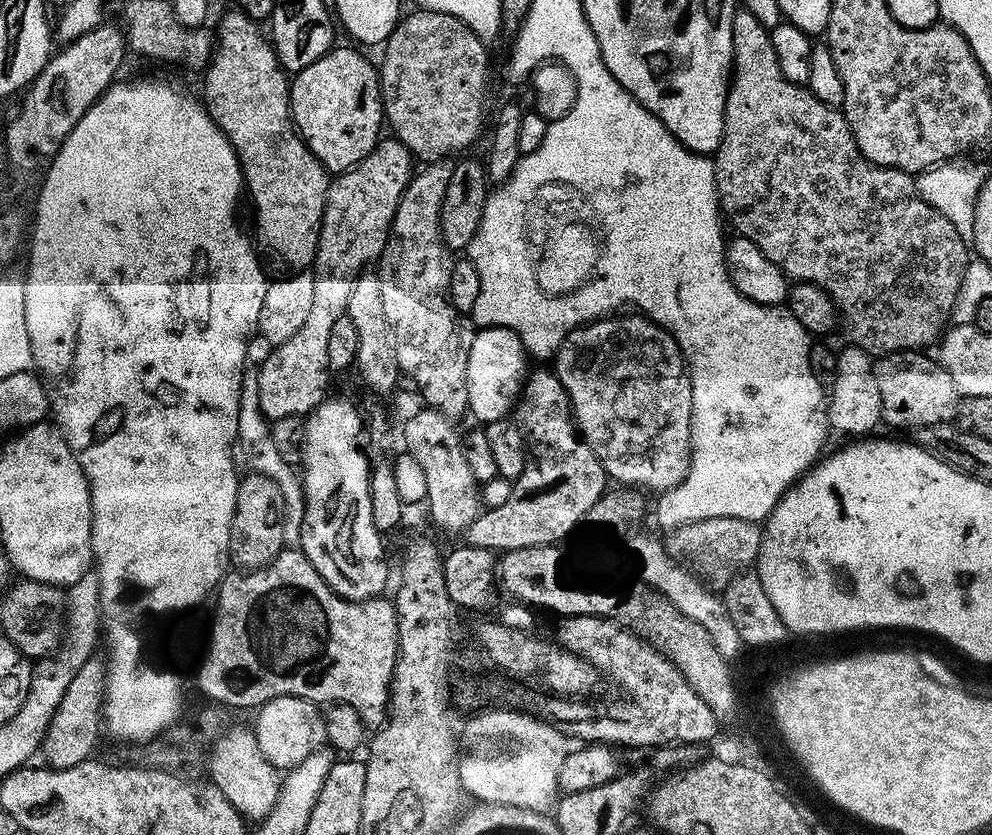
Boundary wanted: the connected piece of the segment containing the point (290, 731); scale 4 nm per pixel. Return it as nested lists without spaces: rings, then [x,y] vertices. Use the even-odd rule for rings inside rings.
[[[279,696],[260,705],[255,716],[254,731],[258,746],[262,746],[262,754],[266,754],[268,761],[277,770],[293,768],[298,762],[302,762],[302,758],[306,758],[306,754],[310,754],[316,748],[325,747],[325,717],[311,700],[303,700],[297,696]]]

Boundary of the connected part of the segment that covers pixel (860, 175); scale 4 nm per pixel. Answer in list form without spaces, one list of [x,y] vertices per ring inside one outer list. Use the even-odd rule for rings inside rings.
[[[737,7],[732,13],[732,71],[728,86],[728,97],[724,99],[724,129],[722,142],[714,154],[716,165],[716,199],[720,202],[720,211],[733,224],[735,235],[750,238],[774,266],[784,271],[789,281],[799,282],[808,280],[811,284],[822,286],[826,294],[836,304],[837,313],[842,317],[842,328],[848,331],[853,345],[869,354],[883,354],[885,352],[910,352],[913,350],[928,350],[941,339],[942,333],[949,327],[952,311],[958,298],[958,290],[962,286],[962,278],[968,269],[970,259],[970,245],[962,242],[958,230],[930,202],[918,194],[913,173],[903,172],[897,168],[878,166],[870,162],[858,150],[852,132],[840,108],[831,108],[818,98],[814,98],[812,91],[803,84],[790,82],[782,74],[778,66],[778,56],[774,54],[774,46],[769,29],[763,28],[750,14],[750,10]]]

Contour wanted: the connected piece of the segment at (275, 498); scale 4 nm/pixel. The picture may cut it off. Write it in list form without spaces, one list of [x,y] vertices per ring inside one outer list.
[[[249,471],[248,477],[241,479],[236,486],[234,518],[230,522],[229,561],[237,569],[255,570],[265,568],[286,547],[284,539],[284,499],[282,490],[276,488],[270,478]]]

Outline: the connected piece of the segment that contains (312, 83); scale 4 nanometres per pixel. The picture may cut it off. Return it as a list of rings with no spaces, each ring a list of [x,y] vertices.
[[[333,47],[331,52],[318,58],[318,62],[310,62],[306,70],[295,73],[290,80],[288,105],[296,133],[302,137],[314,158],[318,158],[321,166],[332,174],[349,172],[354,165],[362,163],[376,149],[382,136],[380,127],[383,129],[386,124],[377,65],[371,64],[362,53],[352,48]]]

